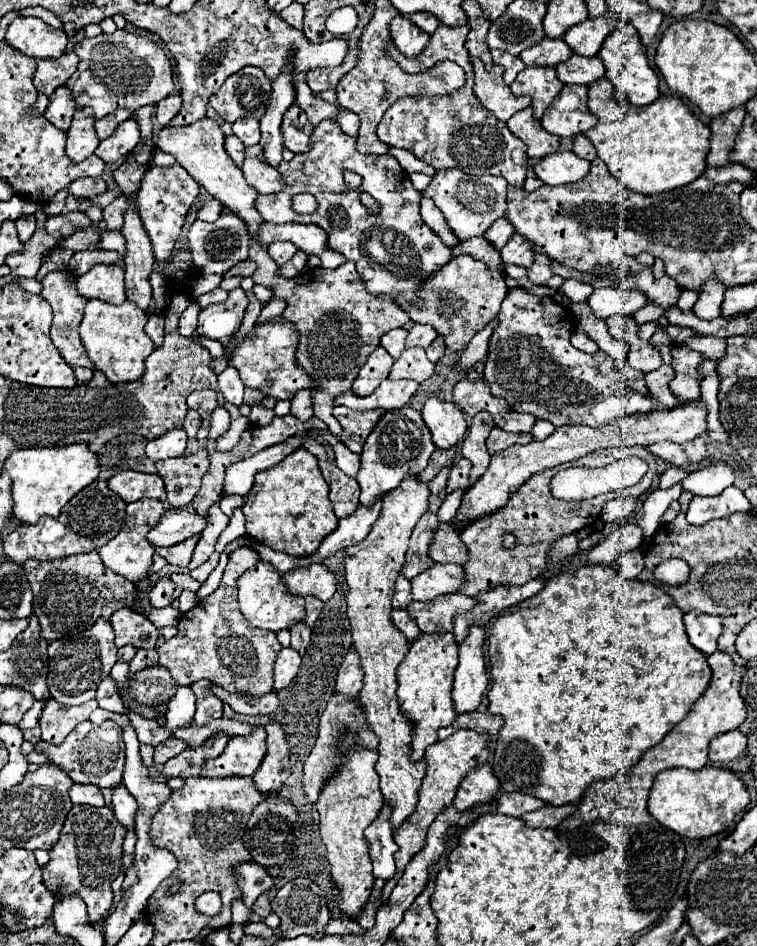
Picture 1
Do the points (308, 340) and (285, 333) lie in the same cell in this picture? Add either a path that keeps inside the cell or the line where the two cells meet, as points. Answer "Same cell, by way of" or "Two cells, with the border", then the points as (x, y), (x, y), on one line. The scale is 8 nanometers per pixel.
Two cells, with the border (282, 316), (295, 324), (299, 341), (296, 351), (296, 363), (315, 379), (317, 387), (312, 389)

